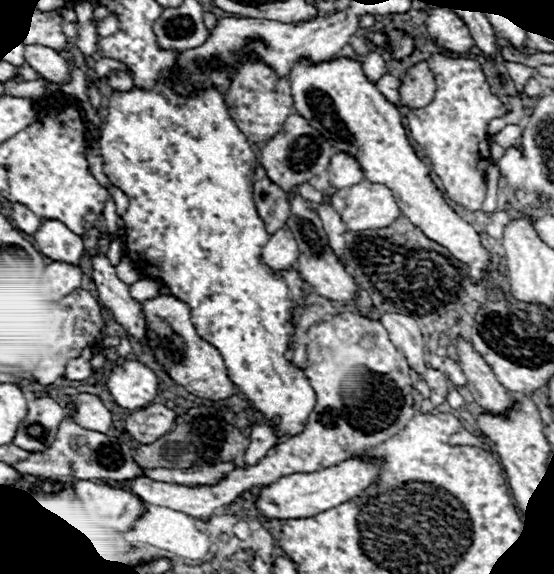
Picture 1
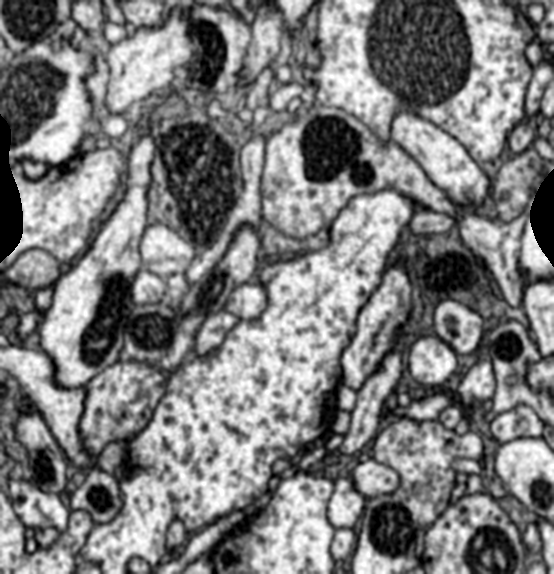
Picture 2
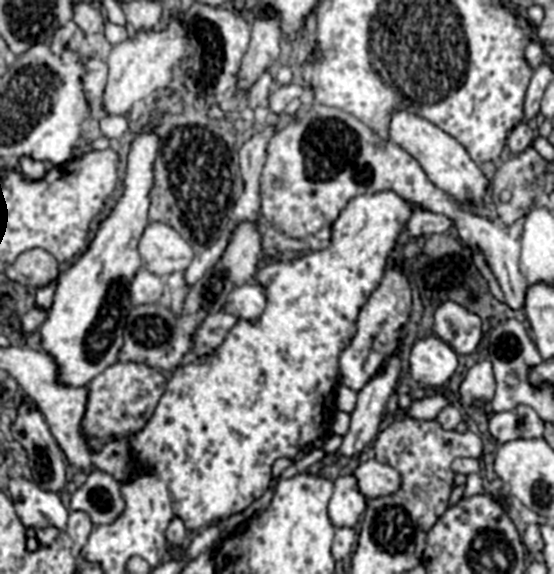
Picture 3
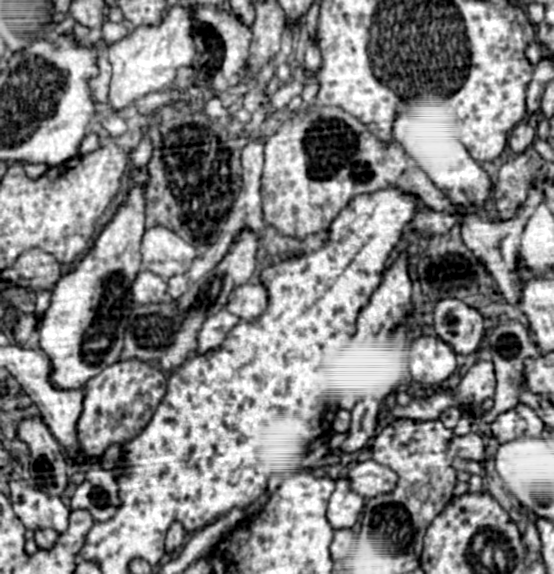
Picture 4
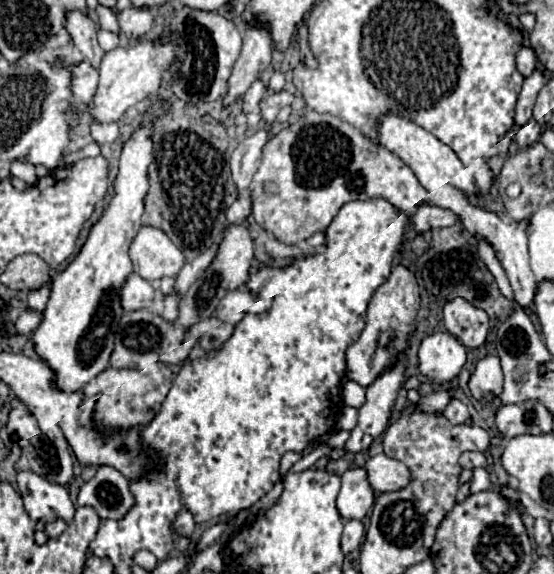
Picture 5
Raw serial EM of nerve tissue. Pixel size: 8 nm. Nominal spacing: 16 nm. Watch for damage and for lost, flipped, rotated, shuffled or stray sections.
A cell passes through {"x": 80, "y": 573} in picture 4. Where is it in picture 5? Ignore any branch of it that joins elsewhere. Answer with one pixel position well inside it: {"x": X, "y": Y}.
{"x": 98, "y": 570}

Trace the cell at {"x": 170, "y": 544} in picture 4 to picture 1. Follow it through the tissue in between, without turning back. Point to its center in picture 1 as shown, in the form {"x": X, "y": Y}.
{"x": 122, "y": 83}

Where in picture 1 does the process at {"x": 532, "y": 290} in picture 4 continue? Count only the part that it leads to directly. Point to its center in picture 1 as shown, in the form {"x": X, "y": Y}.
{"x": 105, "y": 505}

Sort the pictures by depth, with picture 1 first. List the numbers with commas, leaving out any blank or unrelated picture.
1, 5, 3, 2, 4

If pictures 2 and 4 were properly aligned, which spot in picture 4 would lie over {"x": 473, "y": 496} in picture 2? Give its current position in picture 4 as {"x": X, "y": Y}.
{"x": 473, "y": 496}

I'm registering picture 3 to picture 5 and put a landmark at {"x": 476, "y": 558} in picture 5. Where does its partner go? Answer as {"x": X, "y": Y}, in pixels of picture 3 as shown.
{"x": 468, "y": 564}

